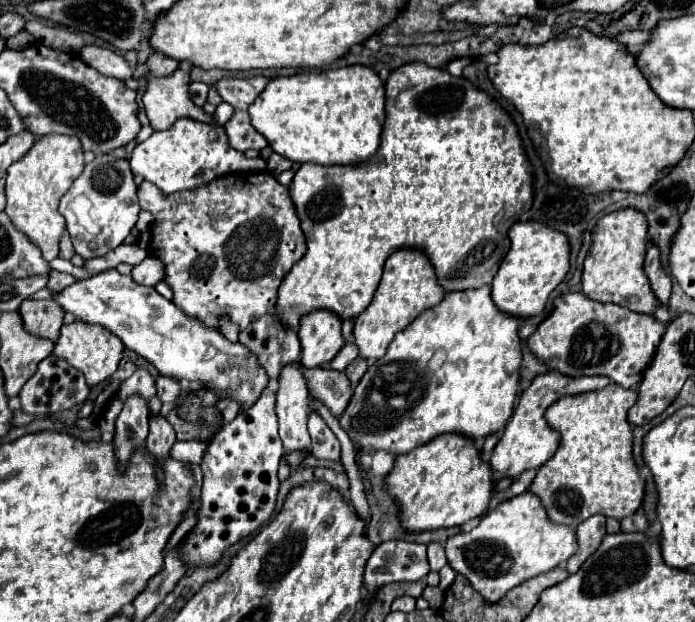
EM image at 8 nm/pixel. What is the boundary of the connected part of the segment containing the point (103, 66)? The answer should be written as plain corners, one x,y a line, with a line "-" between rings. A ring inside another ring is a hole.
86,46
86,48
82,48
80,58
104,76
112,76
118,80
132,78
132,70
130,70
128,62
124,60
124,56
116,54
114,50
100,48
100,46

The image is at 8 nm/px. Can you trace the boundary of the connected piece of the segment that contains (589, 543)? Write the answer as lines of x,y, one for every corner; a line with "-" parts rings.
596,514
588,520
584,520
578,528
576,528
576,536
578,536
578,550
576,554
566,562
566,570
570,574
578,572
578,568
598,550
602,538
606,536
606,516

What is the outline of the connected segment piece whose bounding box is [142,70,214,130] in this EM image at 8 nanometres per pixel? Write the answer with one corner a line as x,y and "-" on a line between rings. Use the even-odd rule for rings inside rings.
176,70
164,78
148,78
142,102
154,130
166,130
184,116
200,122
214,122
212,116
190,100
188,86
190,70

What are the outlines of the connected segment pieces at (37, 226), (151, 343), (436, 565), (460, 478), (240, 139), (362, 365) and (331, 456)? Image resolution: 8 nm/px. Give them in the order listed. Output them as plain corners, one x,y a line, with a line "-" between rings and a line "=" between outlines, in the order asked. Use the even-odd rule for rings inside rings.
50,134
36,138
34,146
8,168
8,180
6,180
6,214
14,222
14,226
30,236
40,250
42,256
50,262
58,256
58,242
64,232
64,218
58,212
58,202
64,196
64,192
72,186
72,182
82,174
84,170
84,150
76,136
66,134
=
106,270
102,274
88,278
88,280
78,280
76,284
72,284
60,292
56,296
56,302
66,312
76,314
76,318
80,318
82,322
100,324
100,326
108,328
112,334
116,334
124,342
126,348
134,350
136,354
146,358
150,364
154,364
160,370
160,374
174,376
178,380
182,380
182,378
192,380
194,378
196,382
208,386
214,392
226,390
226,396
234,402
242,402
244,408
254,404
254,400
258,400
262,390
268,386
266,370
258,364
258,358
244,344
226,340
220,332
216,332
216,328
206,328
200,320
186,316
174,302
160,296
154,288
140,286
130,276
122,276
116,270
=
430,542
428,544
428,562
432,570
440,570
446,564
446,556
444,556
444,546
440,542
=
438,436
430,444
398,456
386,484
388,492
402,504
402,524
416,530
434,530
462,526
488,510
494,490
494,470
482,460
478,444
470,444
466,436
=
236,110
232,114
232,118
224,124
226,128
226,134
228,134
228,140
230,140
230,146
234,150
240,150
240,152
246,152
246,150
262,150
268,146
266,138
256,132
256,128
250,124
250,116
246,110
=
360,356
356,358
356,360
352,360
348,366
346,366
346,376
350,378
350,382
352,382
352,386
356,388
358,386
358,380
364,376
364,372
368,370
368,362
366,360
362,360
=
316,412
310,414
308,430
312,436
312,446
310,446
312,456
340,462
340,442
334,436
334,432
328,428
328,424
320,418
320,414
316,414

